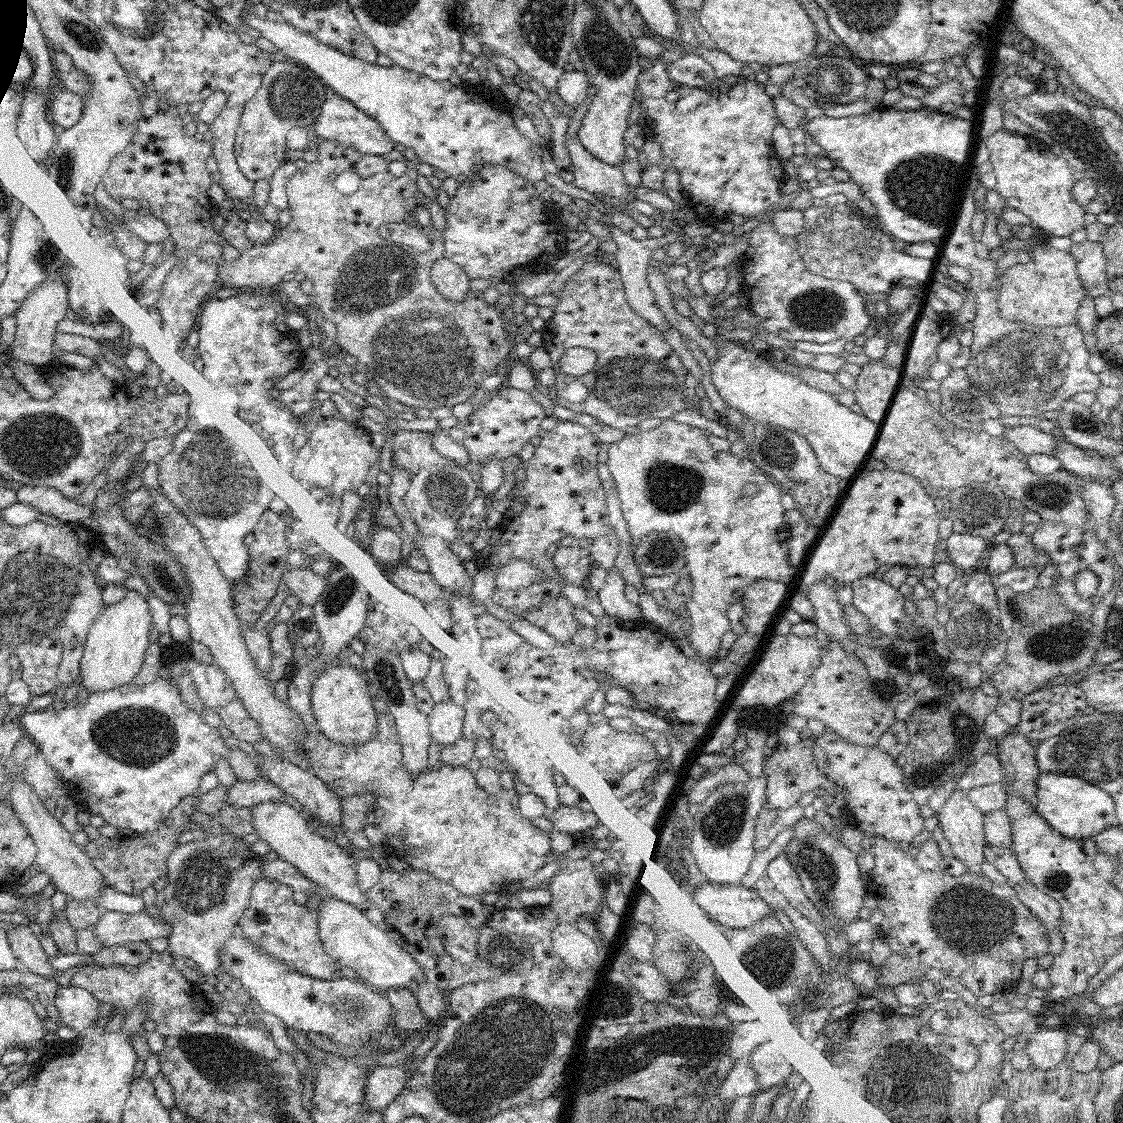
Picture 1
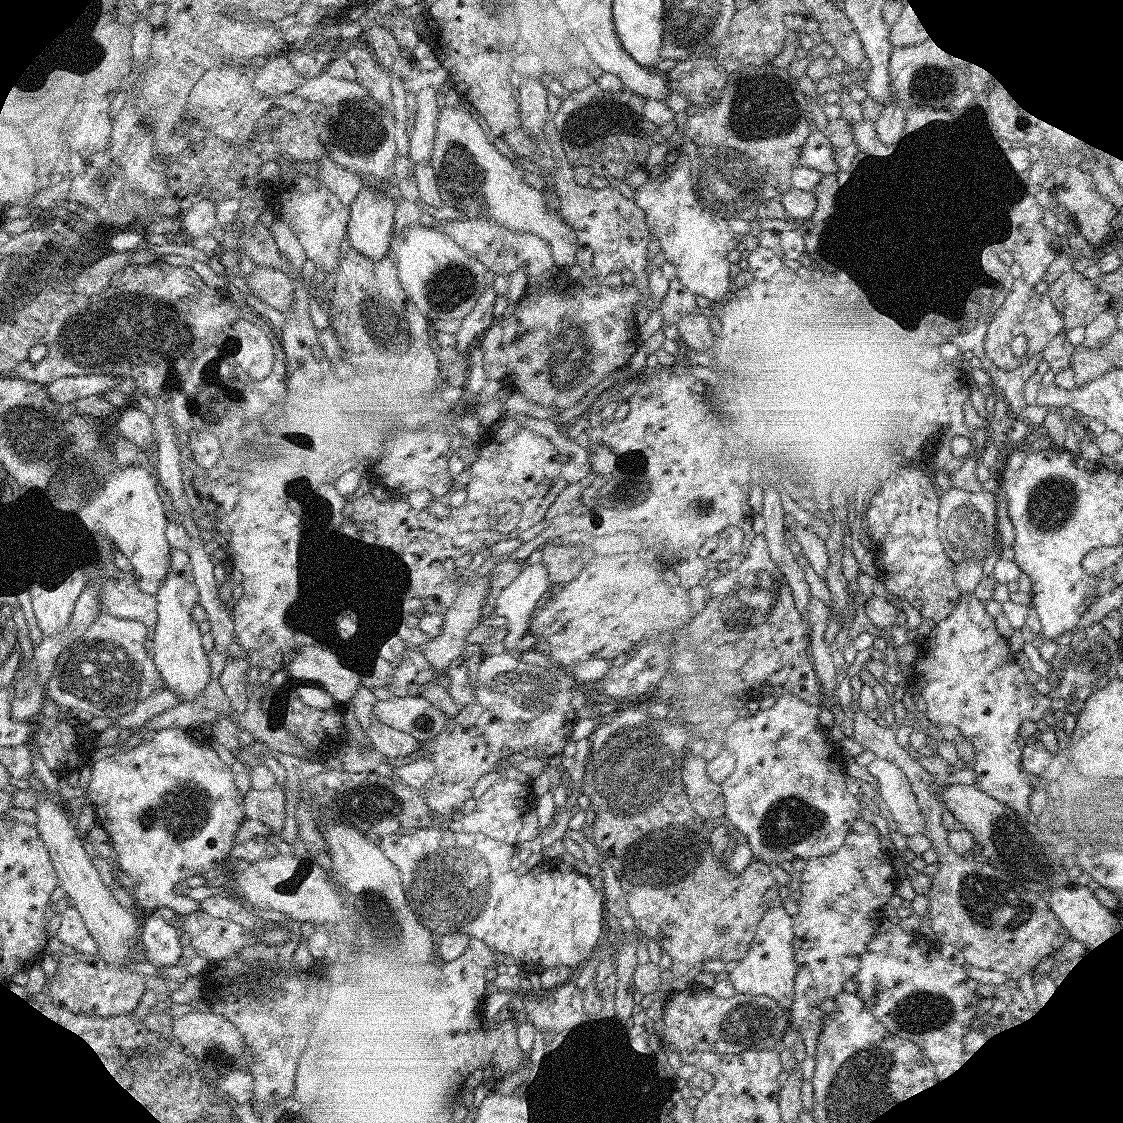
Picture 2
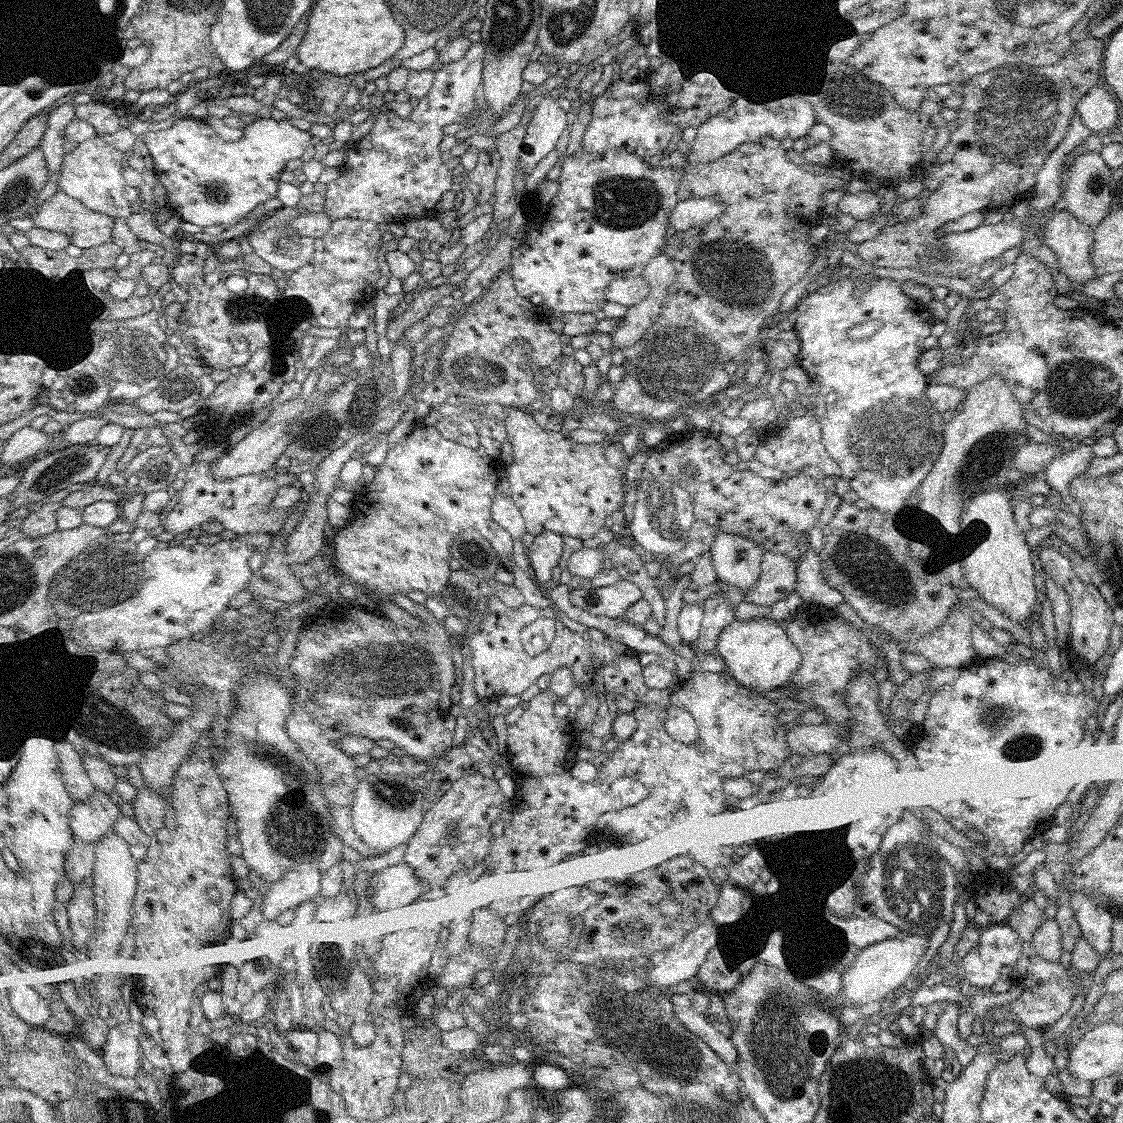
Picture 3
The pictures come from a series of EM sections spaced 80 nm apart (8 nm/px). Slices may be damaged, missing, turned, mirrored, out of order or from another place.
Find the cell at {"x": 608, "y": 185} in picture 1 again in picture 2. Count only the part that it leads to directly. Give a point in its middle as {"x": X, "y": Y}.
{"x": 895, "y": 794}

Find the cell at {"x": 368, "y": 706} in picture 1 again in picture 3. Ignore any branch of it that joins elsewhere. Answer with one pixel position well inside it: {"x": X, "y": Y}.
{"x": 754, "y": 651}

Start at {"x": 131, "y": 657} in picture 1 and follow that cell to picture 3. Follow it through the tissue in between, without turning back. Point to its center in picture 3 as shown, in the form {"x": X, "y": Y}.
{"x": 996, "y": 559}

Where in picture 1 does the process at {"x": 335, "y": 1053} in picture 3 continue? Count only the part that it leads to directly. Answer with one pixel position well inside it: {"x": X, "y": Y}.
{"x": 741, "y": 1082}

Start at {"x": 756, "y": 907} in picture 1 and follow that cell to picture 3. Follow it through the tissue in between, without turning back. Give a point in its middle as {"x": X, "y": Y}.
{"x": 395, "y": 889}

